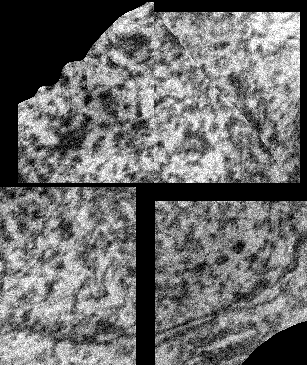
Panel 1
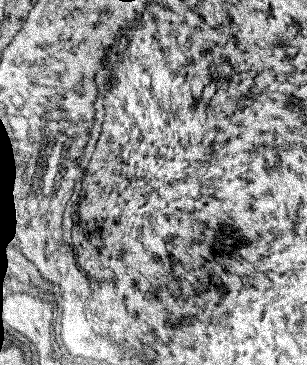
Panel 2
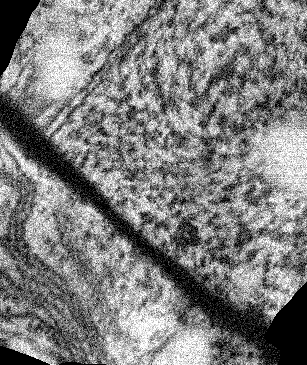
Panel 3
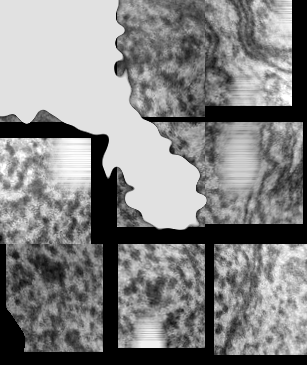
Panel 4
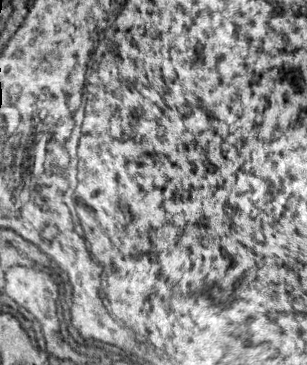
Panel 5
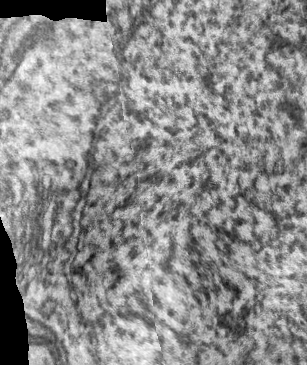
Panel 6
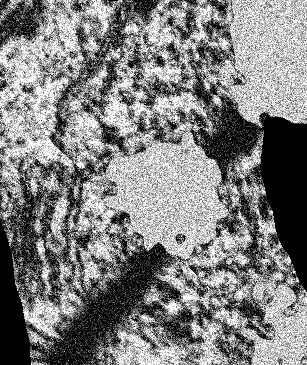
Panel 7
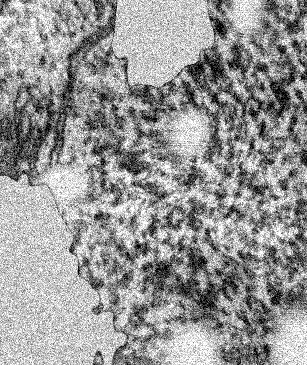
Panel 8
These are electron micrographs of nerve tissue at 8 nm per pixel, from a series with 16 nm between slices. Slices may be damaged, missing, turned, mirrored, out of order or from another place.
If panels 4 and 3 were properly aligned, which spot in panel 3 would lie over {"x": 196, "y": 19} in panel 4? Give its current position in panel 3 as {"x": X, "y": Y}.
{"x": 88, "y": 268}

